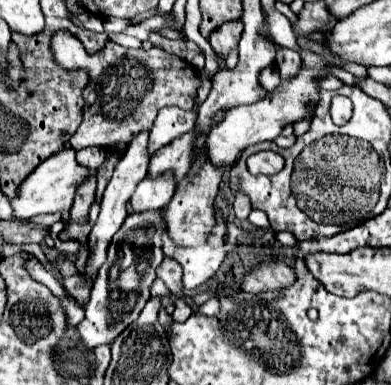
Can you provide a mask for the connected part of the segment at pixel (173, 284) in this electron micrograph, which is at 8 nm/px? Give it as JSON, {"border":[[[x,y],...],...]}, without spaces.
{"border":[[[164,258],[164,262],[160,264],[160,268],[158,268],[156,272],[158,272],[158,278],[168,286],[168,290],[170,290],[174,296],[186,300],[186,302],[192,306],[194,312],[200,308],[198,304],[194,304],[192,296],[188,296],[188,294],[184,292],[184,286],[182,286],[182,266],[180,266],[176,260]]]}

